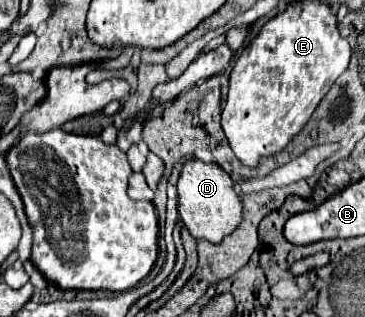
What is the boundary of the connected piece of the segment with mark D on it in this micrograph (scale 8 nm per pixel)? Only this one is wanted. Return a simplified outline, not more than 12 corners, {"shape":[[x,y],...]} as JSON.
{"shape":[[185,163],[177,209],[195,239],[221,243],[243,203],[217,163]]}

